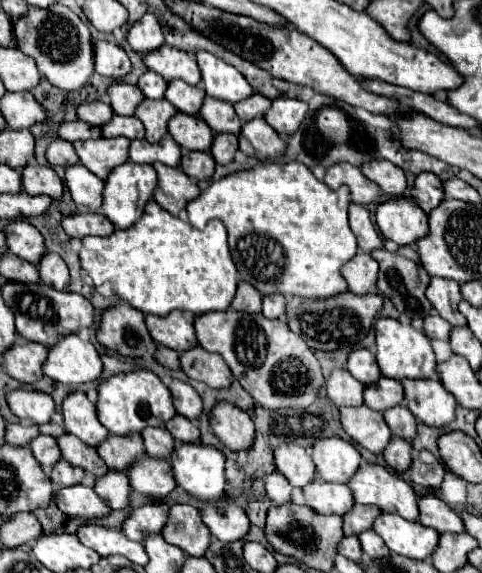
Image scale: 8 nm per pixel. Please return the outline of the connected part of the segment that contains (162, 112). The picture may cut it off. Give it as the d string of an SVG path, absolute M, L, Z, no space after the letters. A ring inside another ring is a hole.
M144 100L136 108L136 116L142 120L142 124L146 128L148 142L160 142L164 136L168 136L168 122L176 114L178 114L176 106L172 106L166 100L160 100L160 102Z

